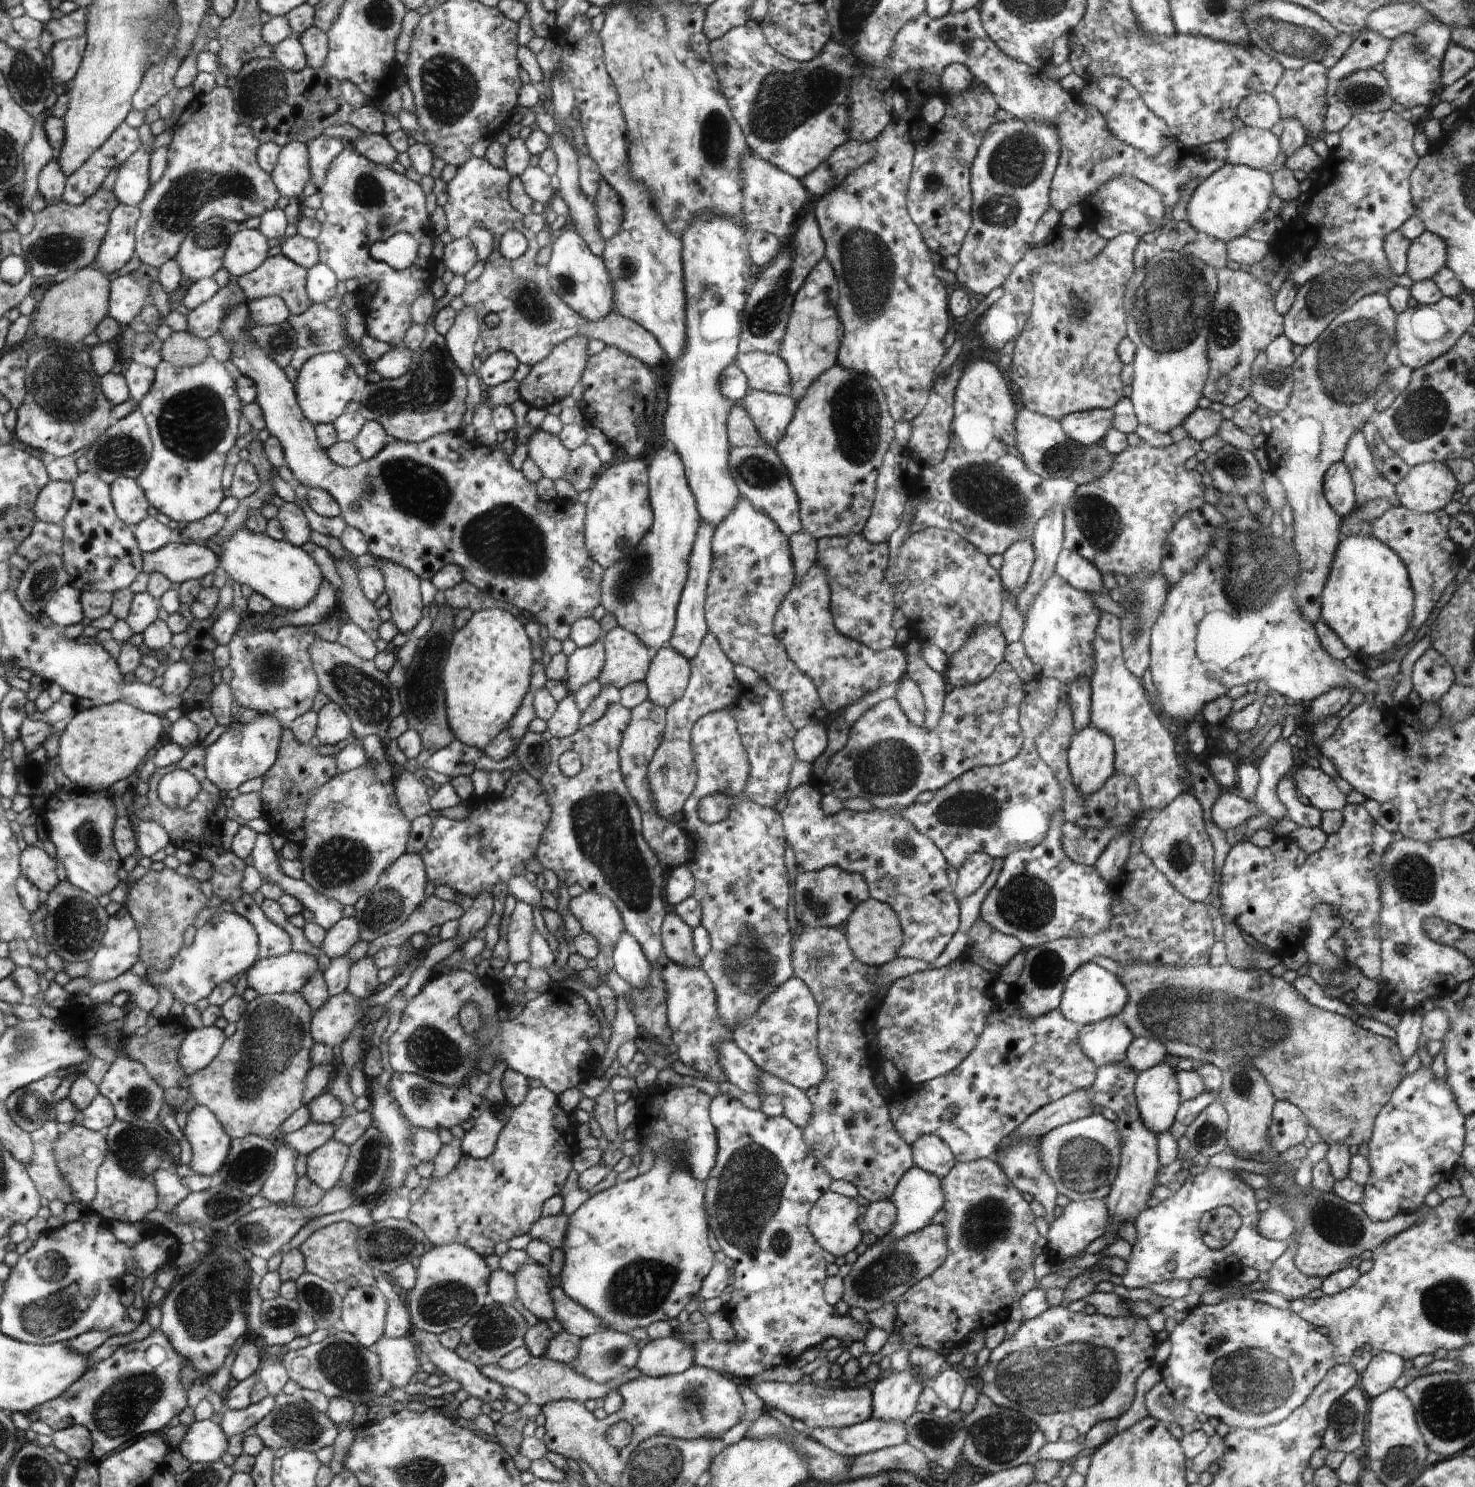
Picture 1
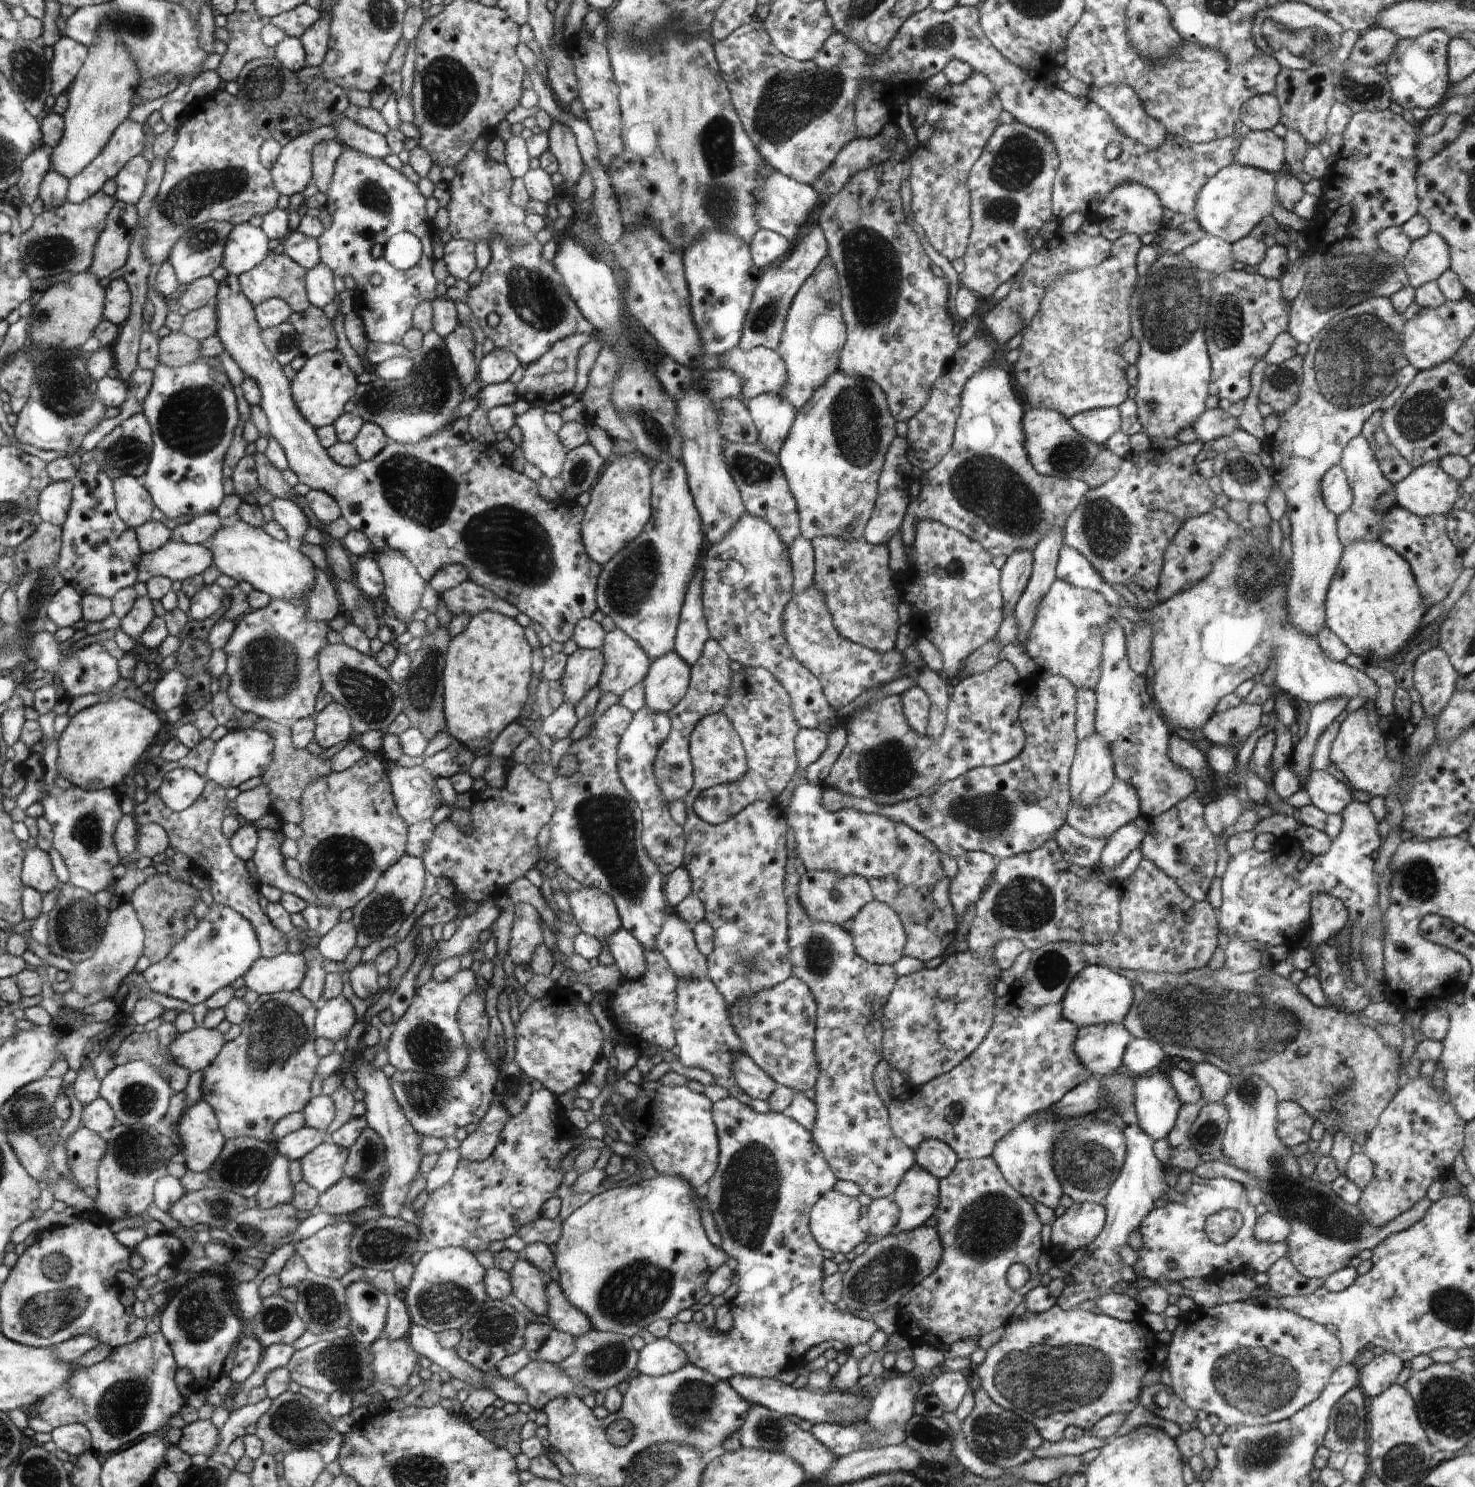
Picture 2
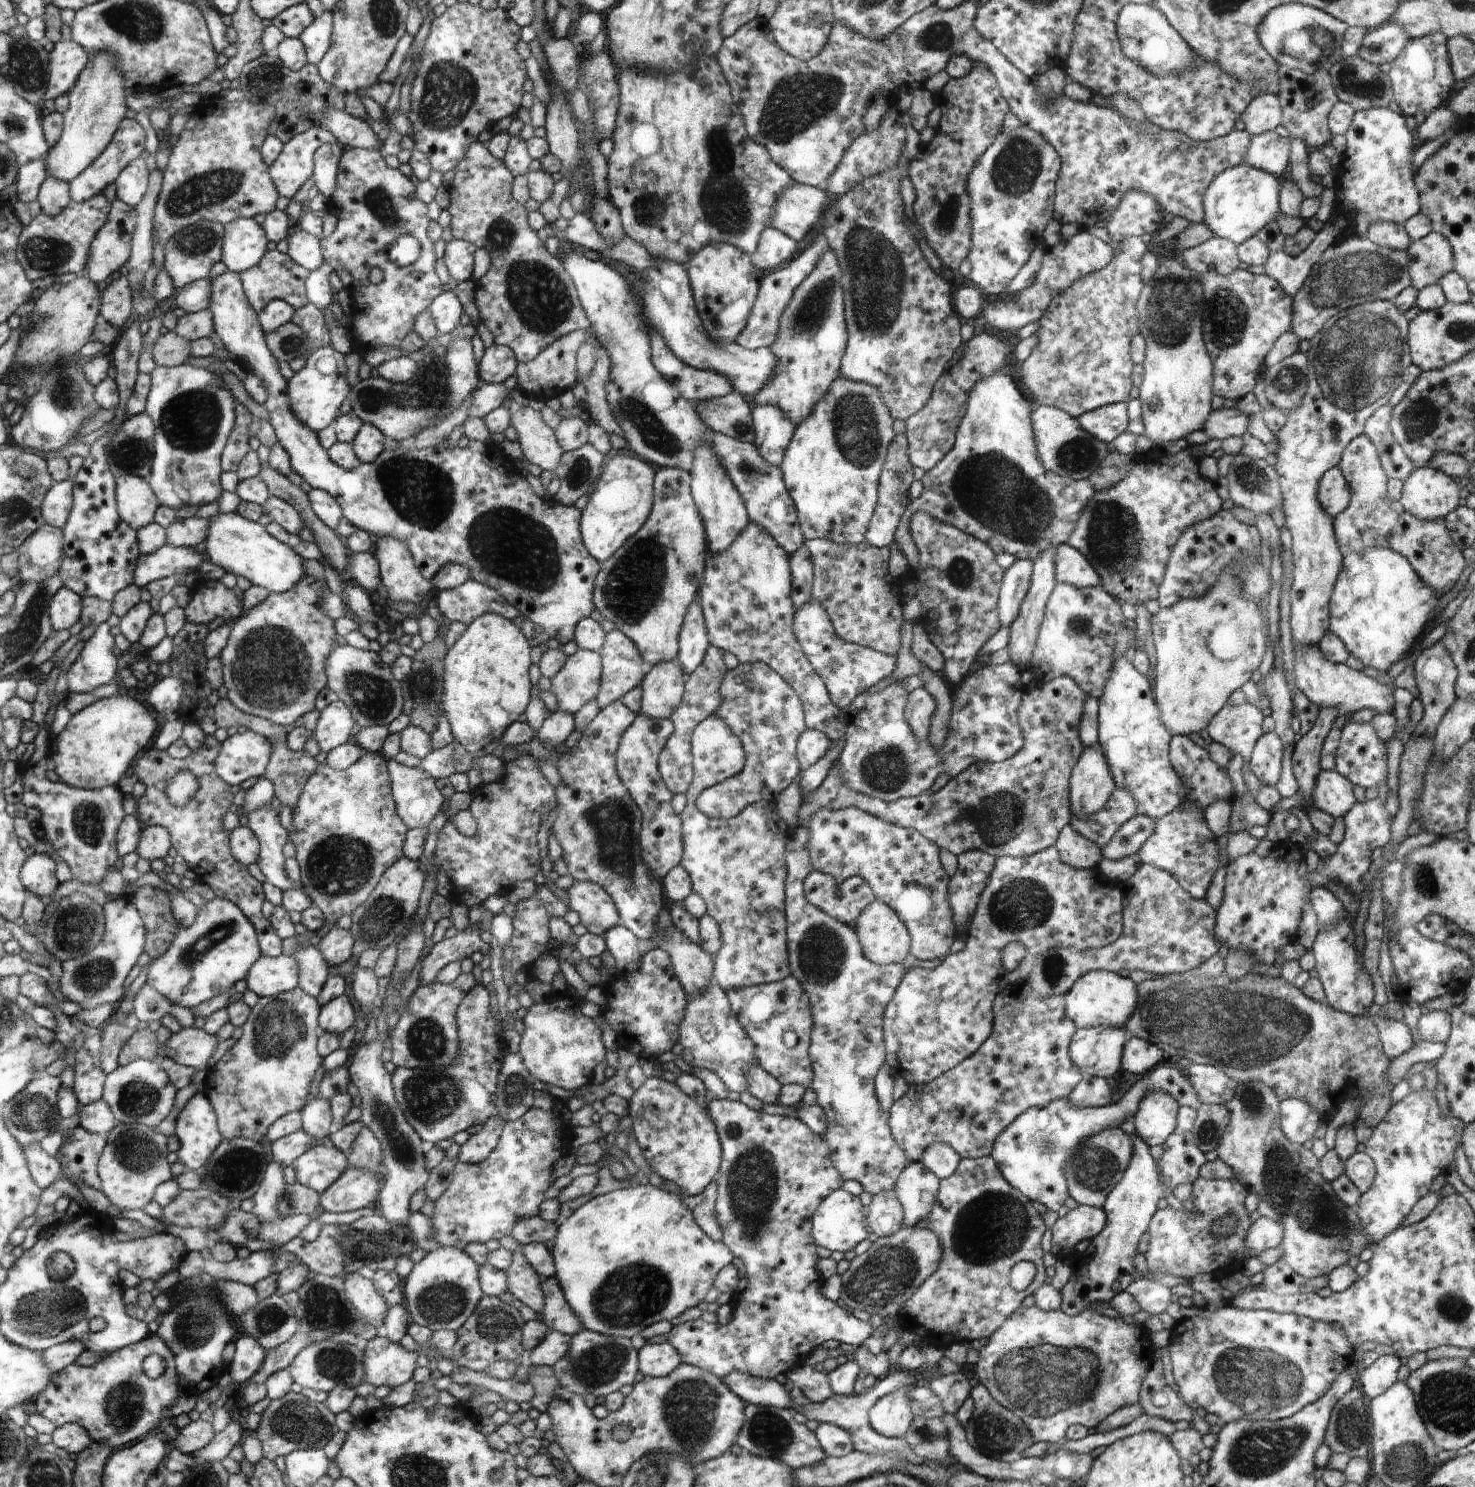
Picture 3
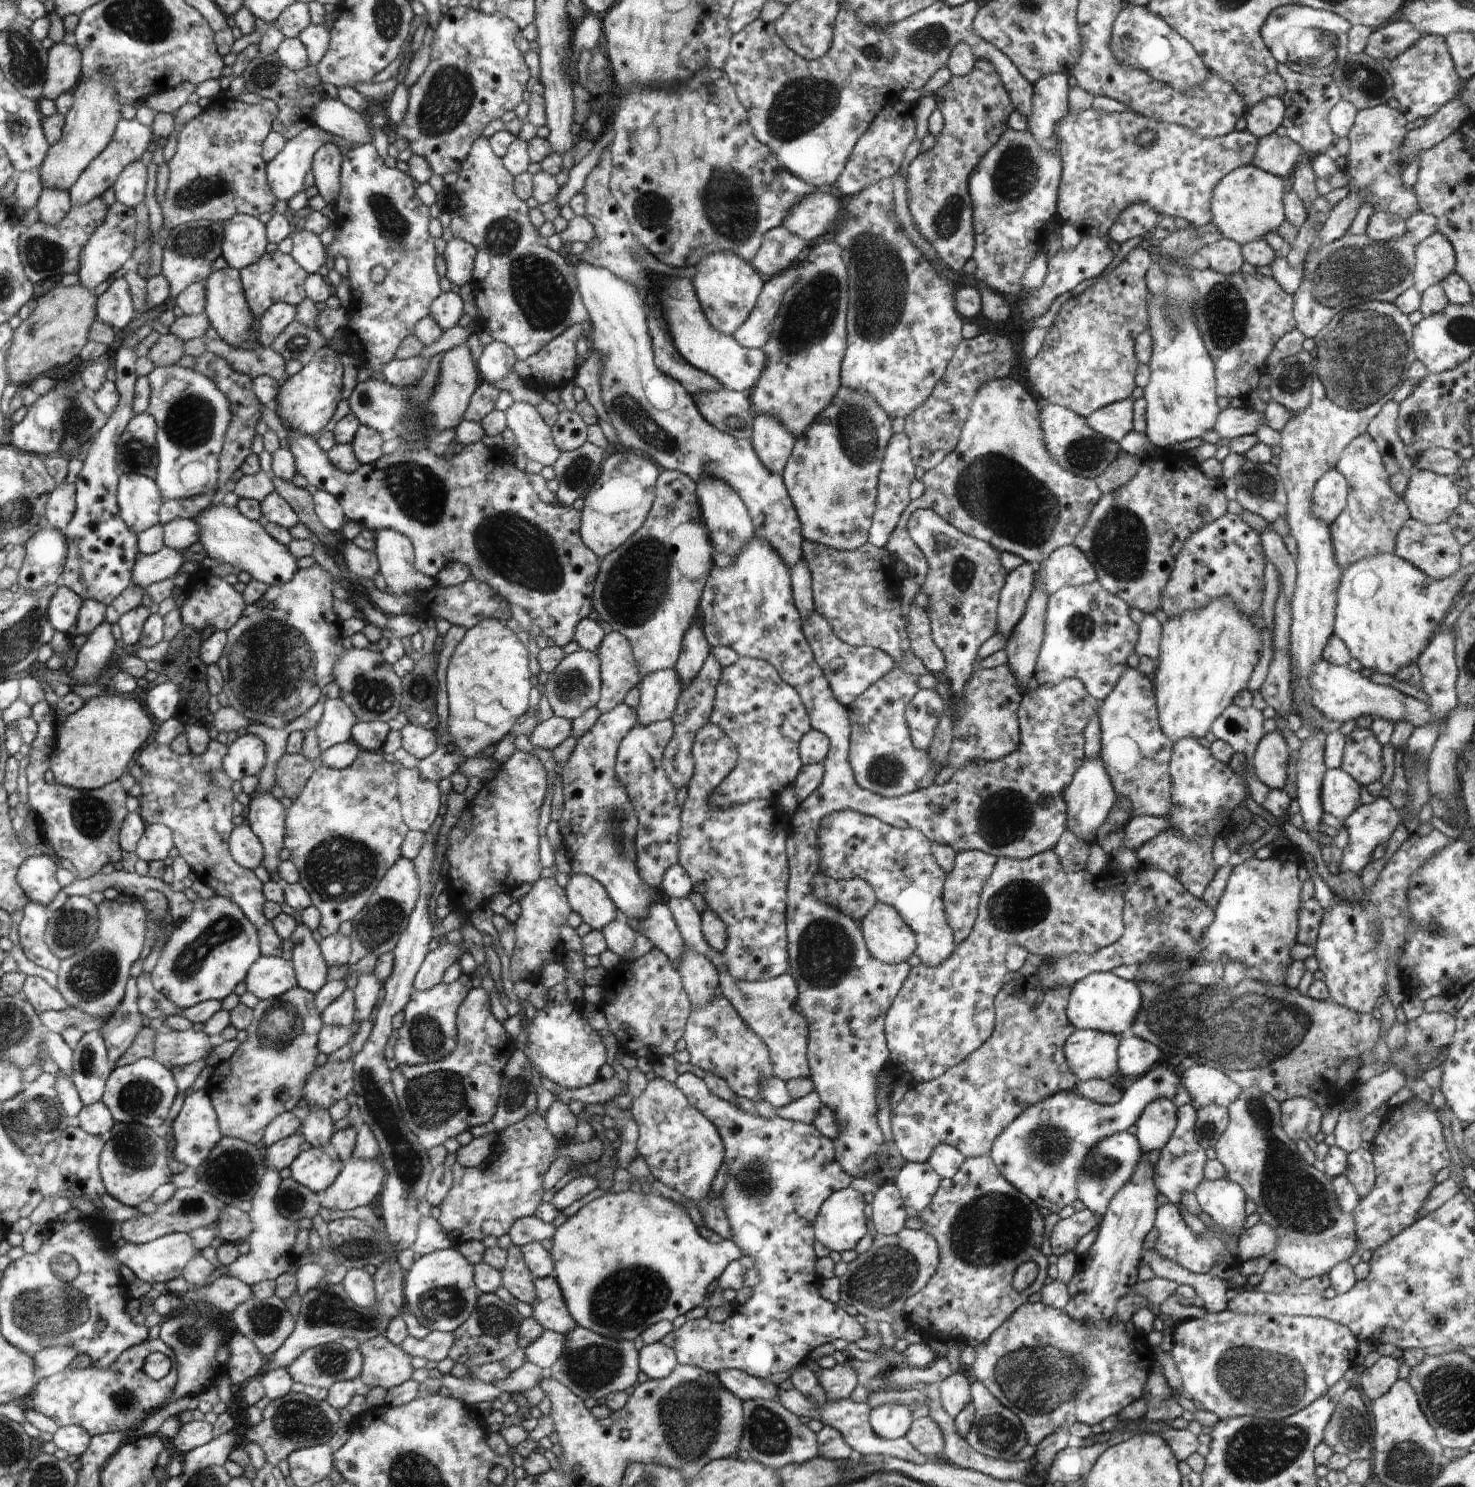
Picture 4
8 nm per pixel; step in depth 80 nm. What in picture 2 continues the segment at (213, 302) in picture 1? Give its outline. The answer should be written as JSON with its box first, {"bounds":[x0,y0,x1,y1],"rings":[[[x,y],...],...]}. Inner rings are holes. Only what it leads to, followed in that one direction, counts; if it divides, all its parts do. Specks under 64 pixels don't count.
{"bounds":[181,299,218,342],"rings":[[[213,299],[211,303],[206,304],[203,308],[189,311],[186,316],[183,316],[184,322],[181,332],[186,333],[187,336],[194,337],[195,340],[200,342],[215,336],[218,330],[216,306],[218,306],[218,300]]]}

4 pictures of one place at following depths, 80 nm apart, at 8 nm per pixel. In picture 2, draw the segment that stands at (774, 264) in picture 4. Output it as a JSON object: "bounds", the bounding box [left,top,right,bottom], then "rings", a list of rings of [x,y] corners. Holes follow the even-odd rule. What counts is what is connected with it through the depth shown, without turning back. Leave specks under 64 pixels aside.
{"bounds":[751,229,792,268],"rings":[[[760,229],[760,236],[751,242],[751,257],[758,268],[772,266],[776,260],[788,256],[792,250],[792,243],[780,233]]]}

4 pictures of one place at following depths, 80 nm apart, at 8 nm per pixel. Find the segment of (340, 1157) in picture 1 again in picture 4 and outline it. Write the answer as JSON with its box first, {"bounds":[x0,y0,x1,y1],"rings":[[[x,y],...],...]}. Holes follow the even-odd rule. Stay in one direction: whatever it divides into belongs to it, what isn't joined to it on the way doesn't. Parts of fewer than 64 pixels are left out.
{"bounds":[291,1147,343,1193],"rings":[[[320,1147],[301,1152],[291,1164],[291,1178],[312,1189],[315,1193],[327,1190],[339,1176],[343,1162],[333,1160]]]}

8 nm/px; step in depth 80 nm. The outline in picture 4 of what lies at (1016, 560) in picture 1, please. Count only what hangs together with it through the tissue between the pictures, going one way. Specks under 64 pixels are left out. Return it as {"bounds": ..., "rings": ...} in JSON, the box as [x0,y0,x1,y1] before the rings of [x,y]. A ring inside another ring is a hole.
{"bounds":[997,563,1036,638],"rings":[[[1022,563],[1009,571],[999,594],[997,606],[997,633],[1008,638],[1013,628],[1024,616],[1028,599],[1034,586],[1036,566]]]}

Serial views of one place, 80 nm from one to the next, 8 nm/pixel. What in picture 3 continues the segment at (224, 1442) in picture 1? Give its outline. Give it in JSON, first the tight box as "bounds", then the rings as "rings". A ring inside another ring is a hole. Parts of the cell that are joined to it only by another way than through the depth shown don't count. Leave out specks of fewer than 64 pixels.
{"bounds":[173,1419,215,1455],"rings":[[[198,1419],[181,1428],[176,1438],[173,1439],[174,1446],[187,1455],[194,1455],[196,1451],[202,1450],[211,1443],[215,1433],[212,1423]]]}

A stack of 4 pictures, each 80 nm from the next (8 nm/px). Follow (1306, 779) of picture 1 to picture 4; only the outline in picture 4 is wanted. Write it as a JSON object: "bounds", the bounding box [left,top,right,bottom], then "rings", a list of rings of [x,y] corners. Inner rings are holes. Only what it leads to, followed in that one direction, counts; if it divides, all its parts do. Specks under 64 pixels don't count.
{"bounds":[1321,768,1362,821],"rings":[[[1342,768],[1326,769],[1321,786],[1321,803],[1324,813],[1343,821],[1362,805],[1360,800],[1360,783]]]}

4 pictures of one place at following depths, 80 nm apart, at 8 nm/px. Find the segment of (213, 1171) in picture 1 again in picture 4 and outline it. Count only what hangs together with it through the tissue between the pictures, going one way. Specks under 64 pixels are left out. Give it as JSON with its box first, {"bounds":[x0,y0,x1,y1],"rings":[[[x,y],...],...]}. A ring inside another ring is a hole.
{"bounds":[170,1089,223,1170],"rings":[[[205,1089],[186,1090],[186,1098],[177,1117],[173,1120],[170,1128],[172,1139],[173,1158],[183,1162],[189,1169],[195,1170],[200,1167],[223,1138],[219,1128],[219,1117],[215,1111],[214,1102]]]}

